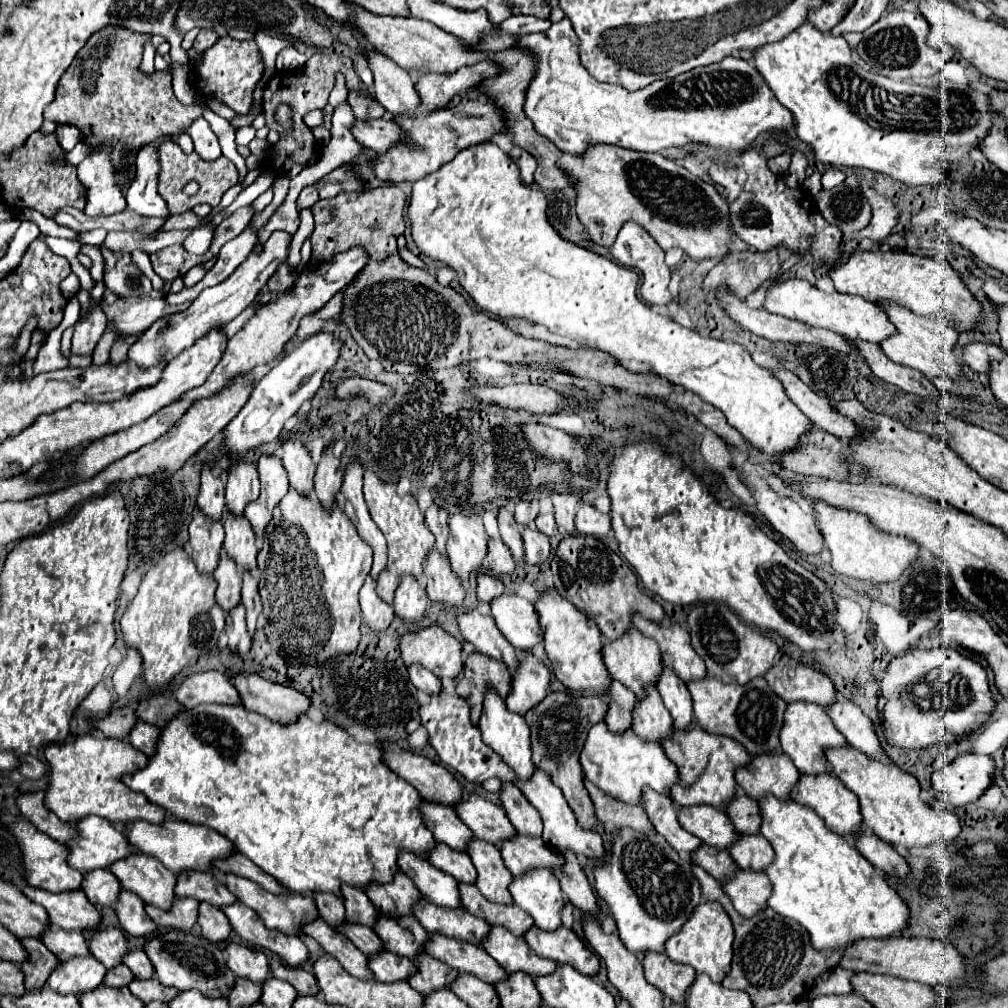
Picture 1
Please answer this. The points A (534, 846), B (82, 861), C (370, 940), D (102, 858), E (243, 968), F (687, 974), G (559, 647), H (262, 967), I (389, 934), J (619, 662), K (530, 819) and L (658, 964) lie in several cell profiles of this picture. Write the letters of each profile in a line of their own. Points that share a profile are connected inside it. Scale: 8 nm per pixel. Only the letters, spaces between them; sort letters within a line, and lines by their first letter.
A
B D
C
E H
F L
G
I
J
K

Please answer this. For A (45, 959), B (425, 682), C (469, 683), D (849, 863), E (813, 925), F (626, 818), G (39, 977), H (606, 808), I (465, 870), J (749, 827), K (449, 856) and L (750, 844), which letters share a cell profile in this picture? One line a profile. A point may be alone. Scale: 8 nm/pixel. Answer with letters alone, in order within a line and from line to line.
A G
B
C
D E
F H
I K
J
L

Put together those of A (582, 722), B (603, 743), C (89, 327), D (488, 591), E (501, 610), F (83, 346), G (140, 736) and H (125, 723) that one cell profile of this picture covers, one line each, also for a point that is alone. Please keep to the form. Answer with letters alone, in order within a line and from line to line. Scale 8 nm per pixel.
A
B
C F
D
E
G
H

